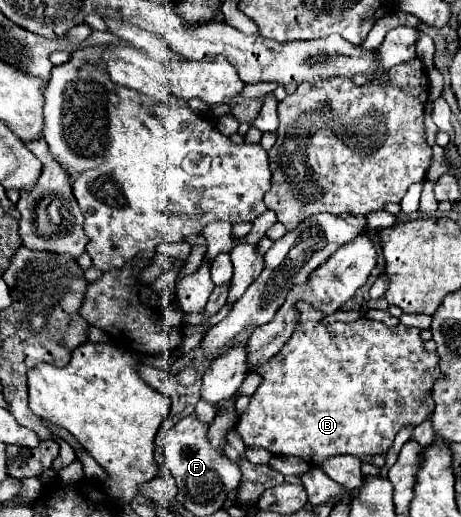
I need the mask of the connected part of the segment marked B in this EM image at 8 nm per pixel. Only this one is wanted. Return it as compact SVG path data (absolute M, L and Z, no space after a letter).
M299 303L301 323L283 349L255 371L263 375L263 383L253 393L249 407L237 421L239 437L247 447L263 447L273 455L295 455L309 465L319 465L333 455L381 455L393 445L397 431L405 425L419 425L433 413L431 383L441 377L437 353L423 349L423 339L415 327L387 327L367 317L355 323L321 325L323 315L307 303Z

